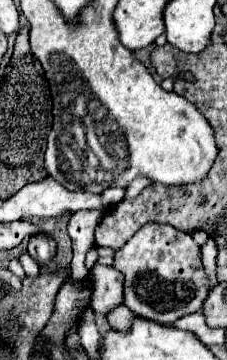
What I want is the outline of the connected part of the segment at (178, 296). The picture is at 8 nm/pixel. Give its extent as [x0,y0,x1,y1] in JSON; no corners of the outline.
[112,224,210,324]

